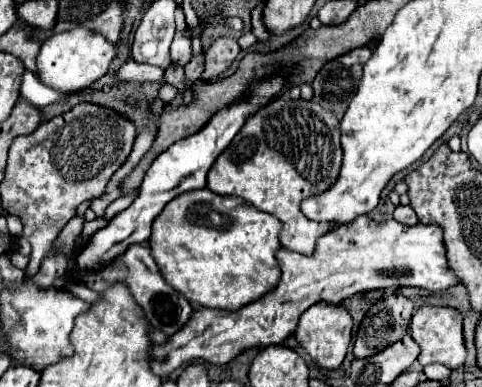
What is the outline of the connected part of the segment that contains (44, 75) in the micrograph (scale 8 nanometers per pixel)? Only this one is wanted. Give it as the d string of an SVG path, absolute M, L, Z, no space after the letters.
M85 27L71 29L65 33L53 33L43 45L37 55L37 79L59 91L59 93L75 93L79 89L91 87L99 77L103 77L109 69L111 59L115 57L115 47L105 37Z

